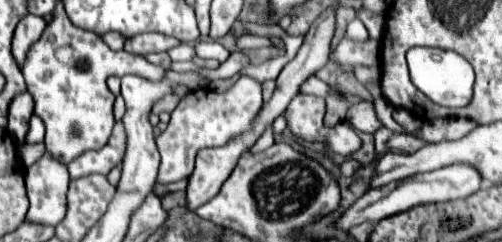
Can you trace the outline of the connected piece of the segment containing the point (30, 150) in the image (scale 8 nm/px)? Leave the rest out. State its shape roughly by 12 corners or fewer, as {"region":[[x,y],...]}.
{"region":[[44,143],[24,144],[18,155],[26,167],[44,153]]}

